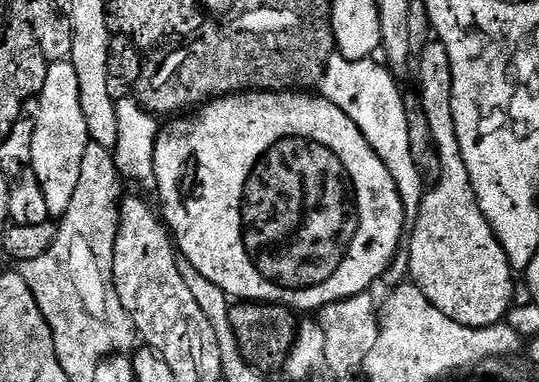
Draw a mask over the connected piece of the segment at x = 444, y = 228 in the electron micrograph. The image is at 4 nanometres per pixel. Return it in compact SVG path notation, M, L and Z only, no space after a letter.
M453 155L450 161L449 158L442 160L439 183L426 192L414 221L417 222L414 225L412 222L411 232L407 237L412 284L416 285L419 291L423 291L426 299L439 311L443 311L447 319L463 327L482 329L502 324L508 318L505 316L513 305L515 274L491 223L487 223L479 207L471 175L467 175L467 163L463 163L460 156Z

